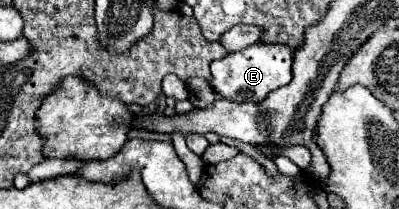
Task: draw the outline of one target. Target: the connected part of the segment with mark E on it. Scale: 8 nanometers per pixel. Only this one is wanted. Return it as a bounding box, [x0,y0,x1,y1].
[210,44,294,102]

